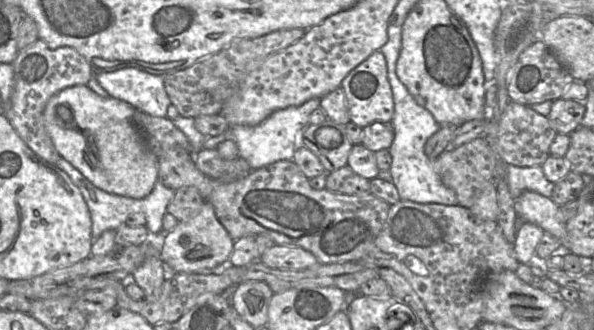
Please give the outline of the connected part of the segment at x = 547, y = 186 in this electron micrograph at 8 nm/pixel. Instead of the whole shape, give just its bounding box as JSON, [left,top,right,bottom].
[506,165,554,199]

